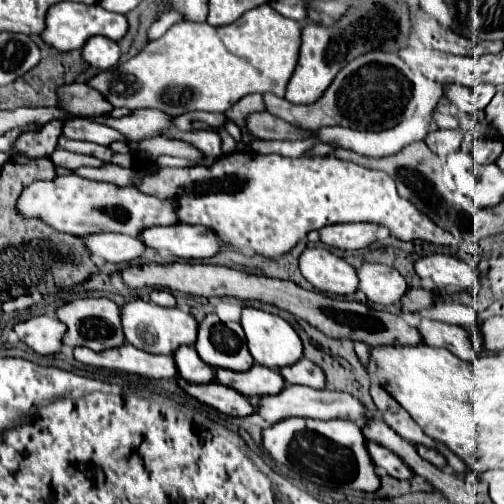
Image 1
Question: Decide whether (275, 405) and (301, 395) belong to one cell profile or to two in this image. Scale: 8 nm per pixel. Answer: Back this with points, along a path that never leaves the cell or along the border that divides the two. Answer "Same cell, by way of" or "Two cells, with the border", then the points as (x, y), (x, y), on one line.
Same cell, by way of (288, 406)

